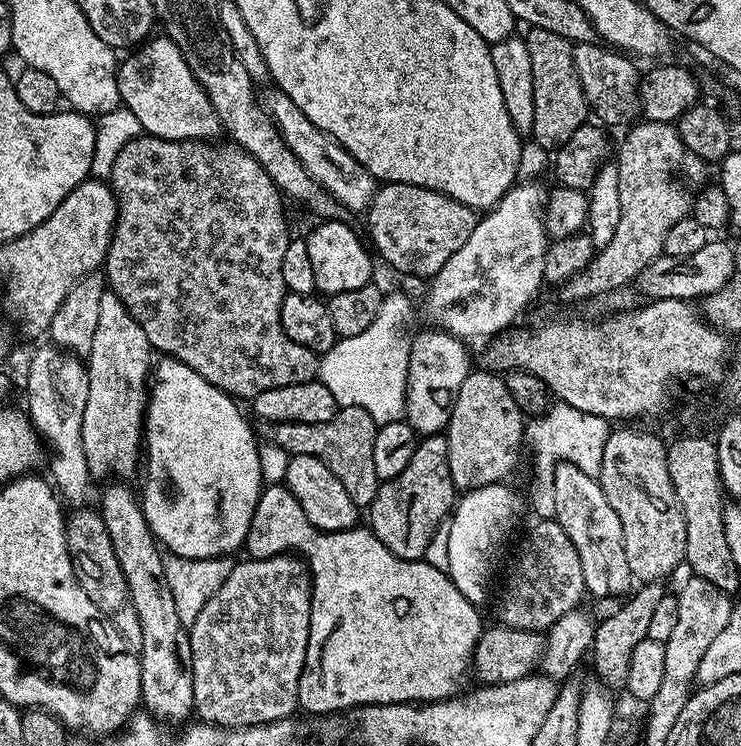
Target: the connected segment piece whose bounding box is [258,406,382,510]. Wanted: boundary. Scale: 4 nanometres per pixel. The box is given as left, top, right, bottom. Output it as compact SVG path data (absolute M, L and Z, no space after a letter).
M358 406L340 408L330 418L330 422L278 422L272 424L268 420L260 420L258 436L261 441L282 446L289 456L310 454L310 458L318 458L318 462L326 462L330 474L342 482L346 494L354 498L357 508L367 509L378 494L381 480L374 474L373 447L378 425L366 410Z

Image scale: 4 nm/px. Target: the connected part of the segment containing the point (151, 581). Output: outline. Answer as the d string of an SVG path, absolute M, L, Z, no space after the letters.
M127 483L109 484L112 485L100 496L98 513L105 523L114 554L117 555L125 574L130 598L133 599L134 609L138 612L138 620L142 626L142 644L138 649L142 678L140 698L148 715L156 717L165 725L179 725L189 719L188 715L193 715L196 707L189 629L182 622L182 618L178 618L174 594L170 594L170 582L166 582L162 548L146 522L137 495L133 489L131 492L124 485Z

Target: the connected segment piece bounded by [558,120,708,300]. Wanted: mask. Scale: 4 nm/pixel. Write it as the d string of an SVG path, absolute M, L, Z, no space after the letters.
M644 120L633 123L625 132L628 133L620 144L620 157L615 157L614 160L618 170L618 198L622 202L622 219L618 222L618 230L614 230L614 238L610 238L610 242L606 242L606 246L595 253L592 261L580 273L559 285L558 292L564 300L588 300L591 296L604 295L607 297L617 290L627 289L644 267L650 266L660 257L670 226L690 215L697 192L705 187L704 179L708 176L704 169L707 168L706 161L698 158L698 154L694 154L694 150L690 150L686 142L682 142L673 125Z

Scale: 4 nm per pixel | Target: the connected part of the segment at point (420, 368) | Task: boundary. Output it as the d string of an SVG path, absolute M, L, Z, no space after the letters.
M435 326L429 329L417 336L415 333L408 350L408 393L404 410L408 425L421 437L435 436L447 429L458 390L462 390L462 382L470 371L465 341Z

